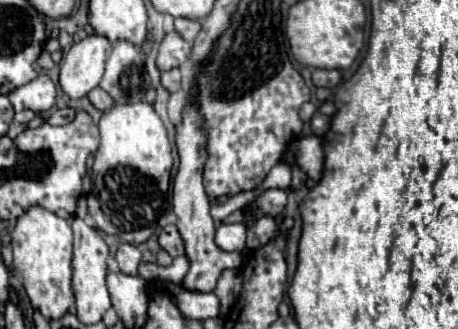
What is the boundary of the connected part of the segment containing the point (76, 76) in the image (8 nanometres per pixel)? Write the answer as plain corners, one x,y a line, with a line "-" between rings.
87,36
73,44
63,58
59,86
69,98
83,98
95,86
99,86
107,54
111,52
111,42
103,36

